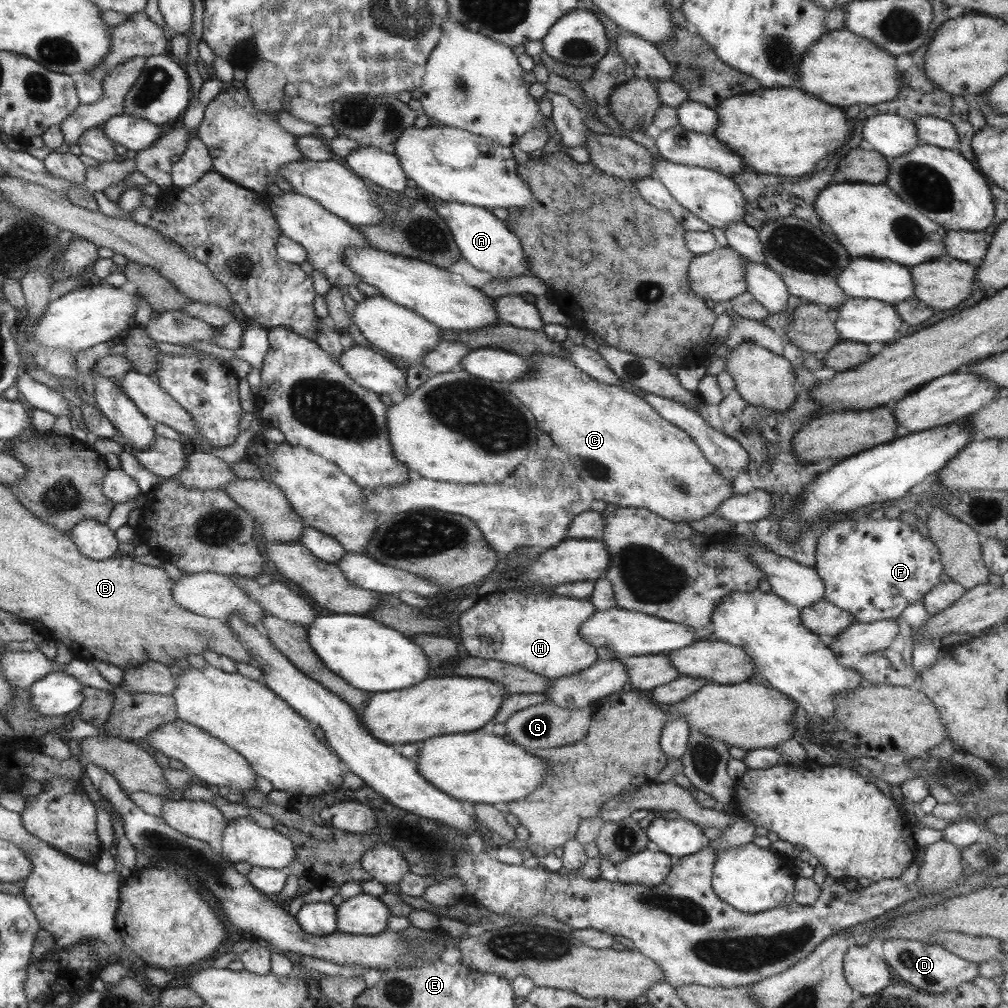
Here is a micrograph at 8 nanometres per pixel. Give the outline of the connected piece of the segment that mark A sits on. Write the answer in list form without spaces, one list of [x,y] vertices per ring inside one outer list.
[[[443,202],[435,206],[435,212],[447,223],[460,256],[475,270],[488,272],[494,278],[511,278],[523,275],[528,270],[528,259],[521,249],[519,239],[504,221],[495,218],[487,209],[457,202]]]

